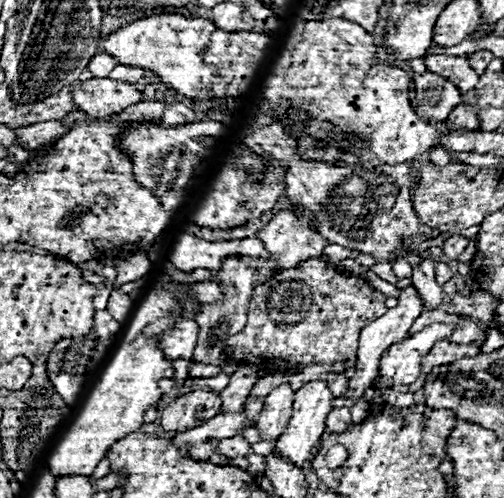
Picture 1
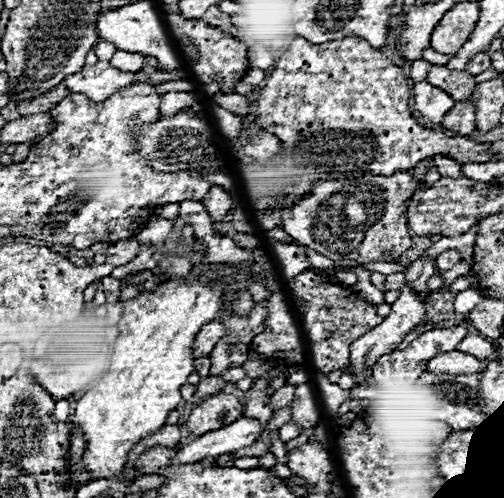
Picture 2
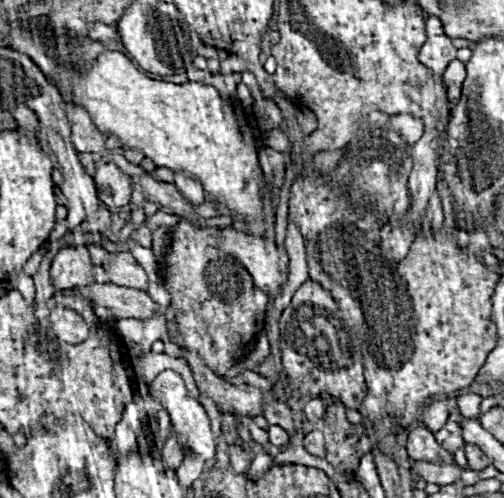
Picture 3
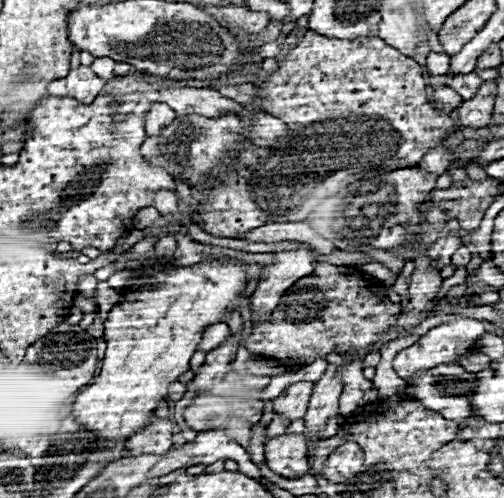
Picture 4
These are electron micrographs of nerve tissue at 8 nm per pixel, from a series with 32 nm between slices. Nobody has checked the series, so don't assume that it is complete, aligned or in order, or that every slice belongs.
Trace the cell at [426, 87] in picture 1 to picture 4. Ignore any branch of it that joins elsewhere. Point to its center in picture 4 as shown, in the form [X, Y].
[447, 96]

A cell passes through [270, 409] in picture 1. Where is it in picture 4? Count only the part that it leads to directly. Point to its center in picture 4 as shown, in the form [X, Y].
[293, 404]

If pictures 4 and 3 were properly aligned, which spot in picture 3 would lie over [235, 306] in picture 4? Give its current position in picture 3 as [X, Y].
[221, 211]

